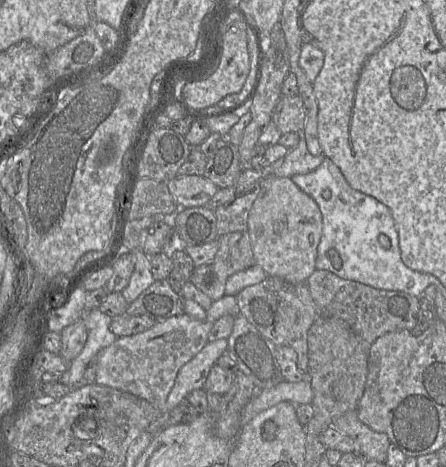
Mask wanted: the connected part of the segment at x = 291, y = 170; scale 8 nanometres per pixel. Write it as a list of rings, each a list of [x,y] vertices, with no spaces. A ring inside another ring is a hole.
[[[301,132],[298,145],[288,151],[282,166],[274,171],[274,175],[291,178],[296,174],[307,174],[315,170],[324,159],[323,154],[314,156],[308,151],[305,138]]]

